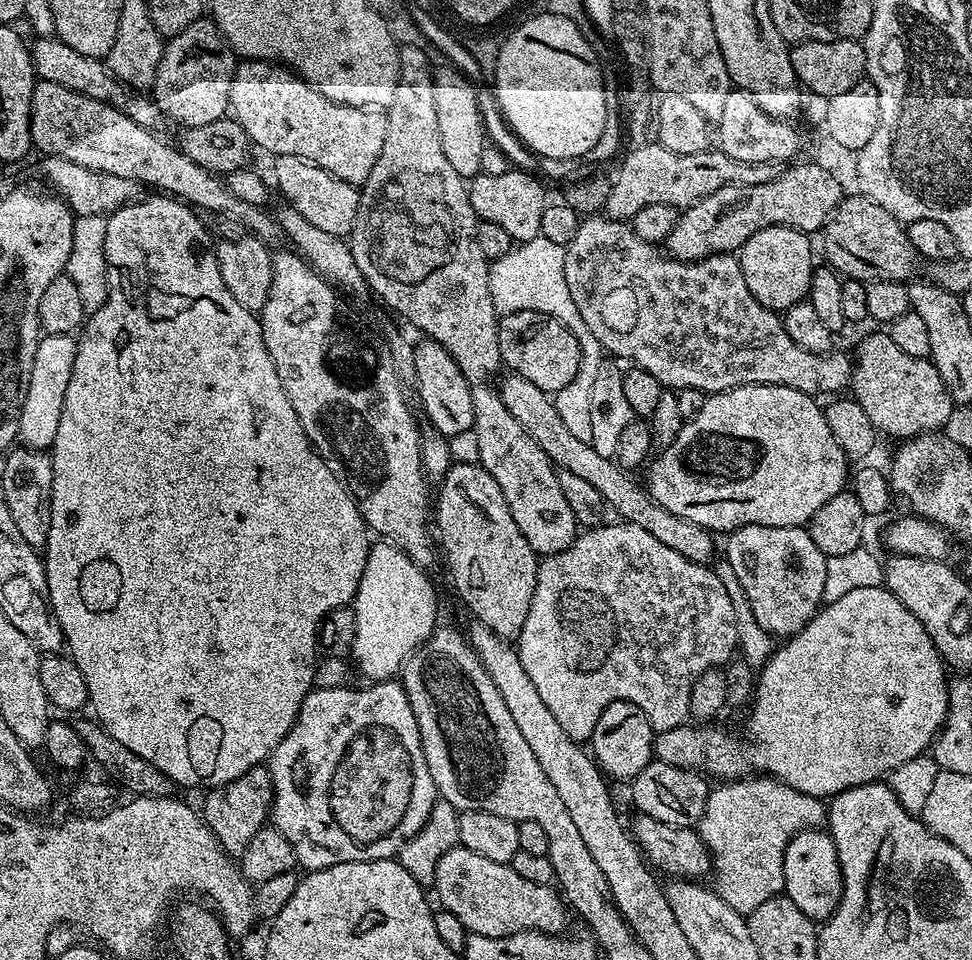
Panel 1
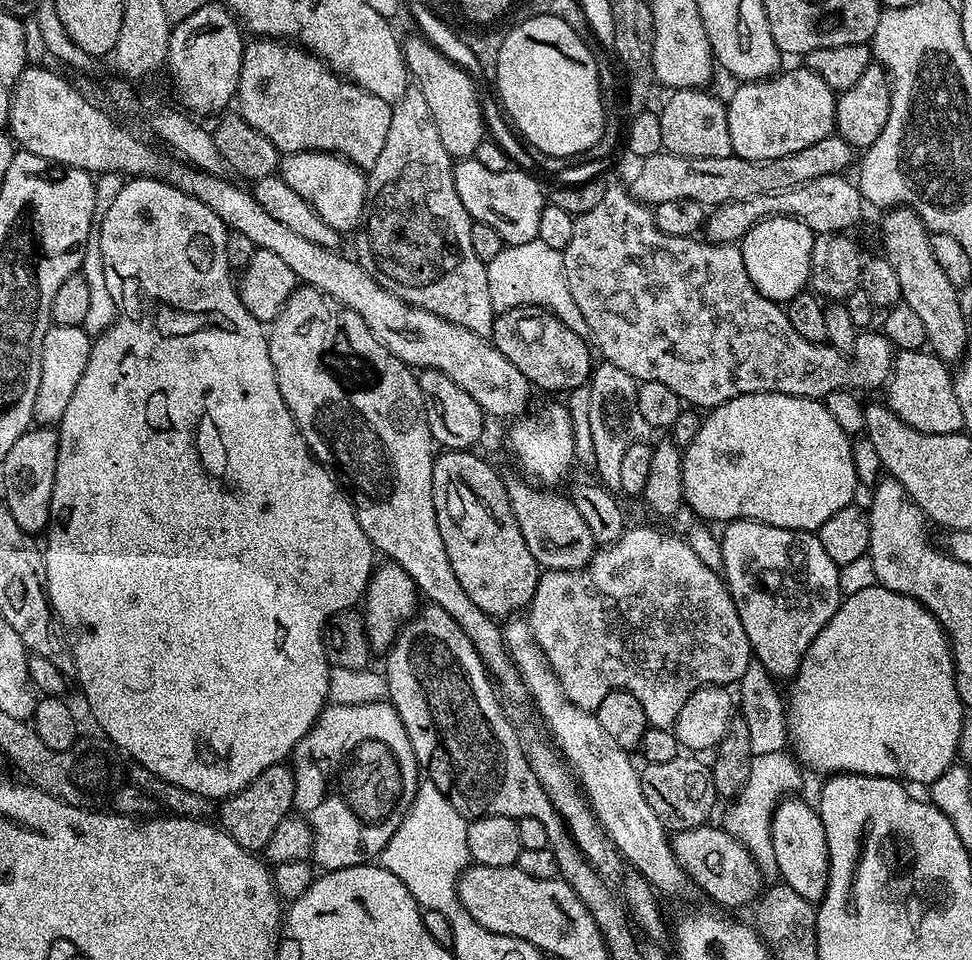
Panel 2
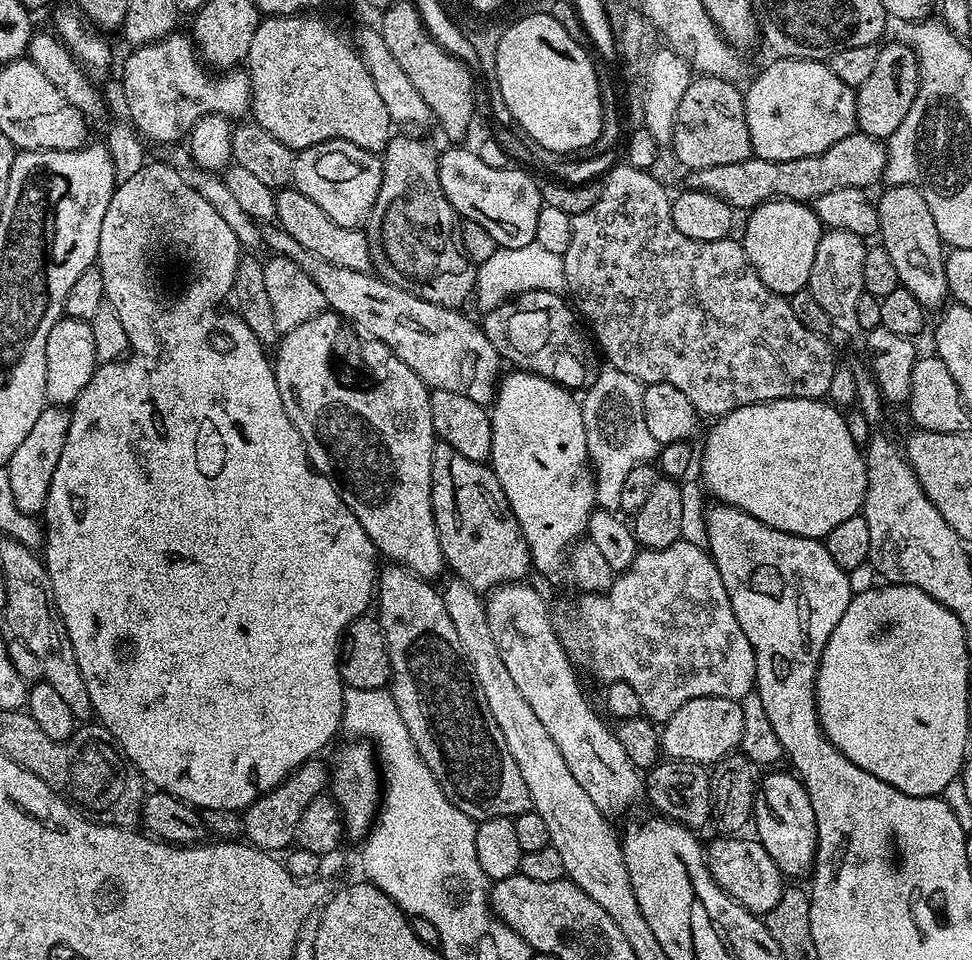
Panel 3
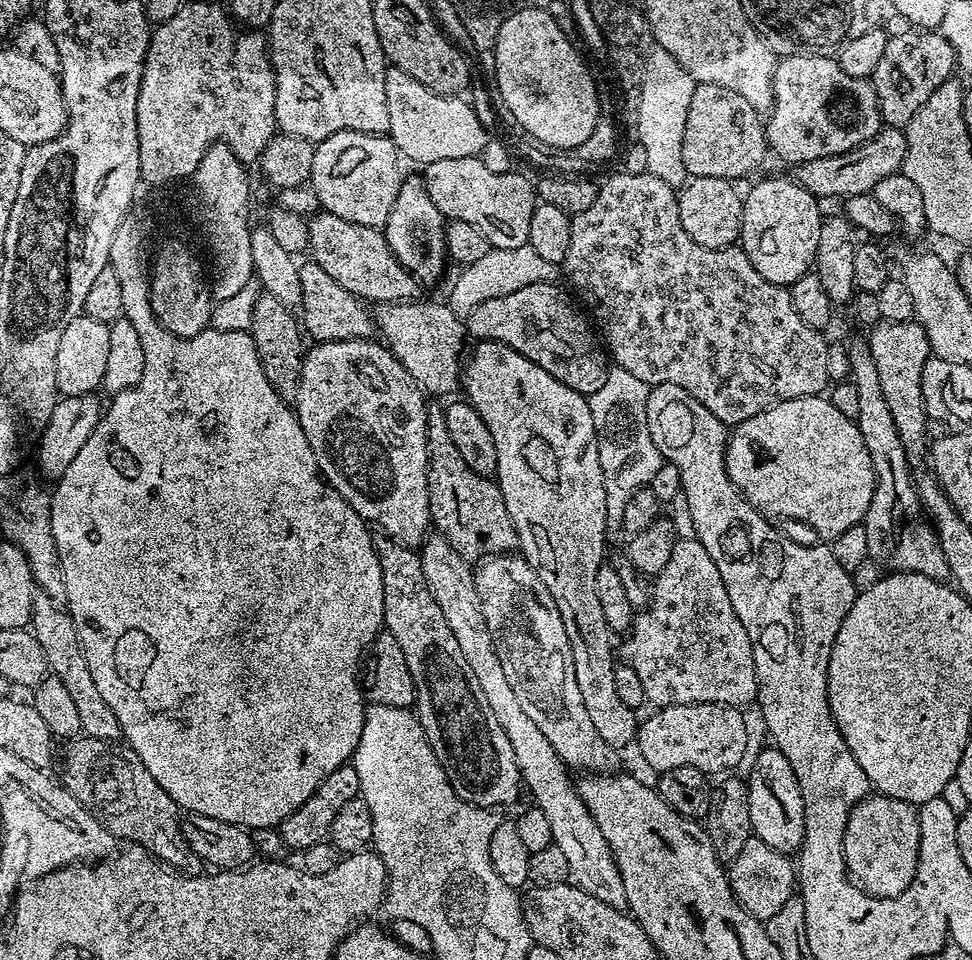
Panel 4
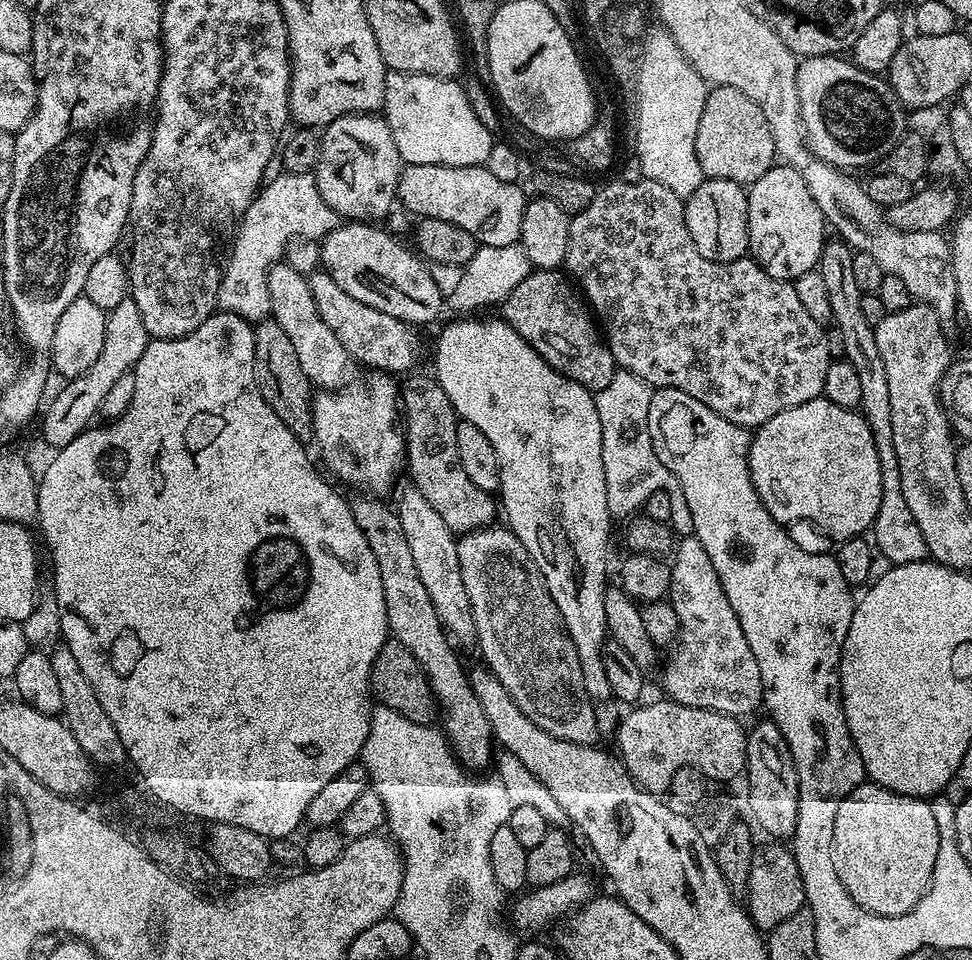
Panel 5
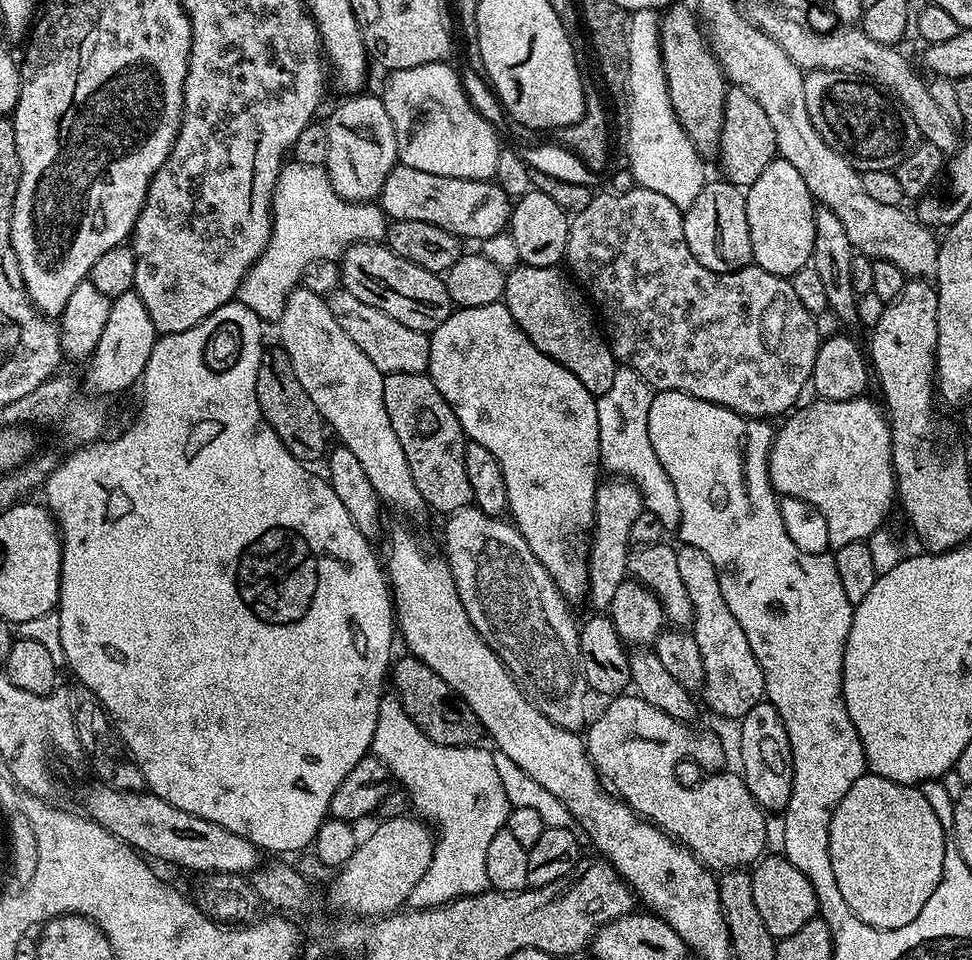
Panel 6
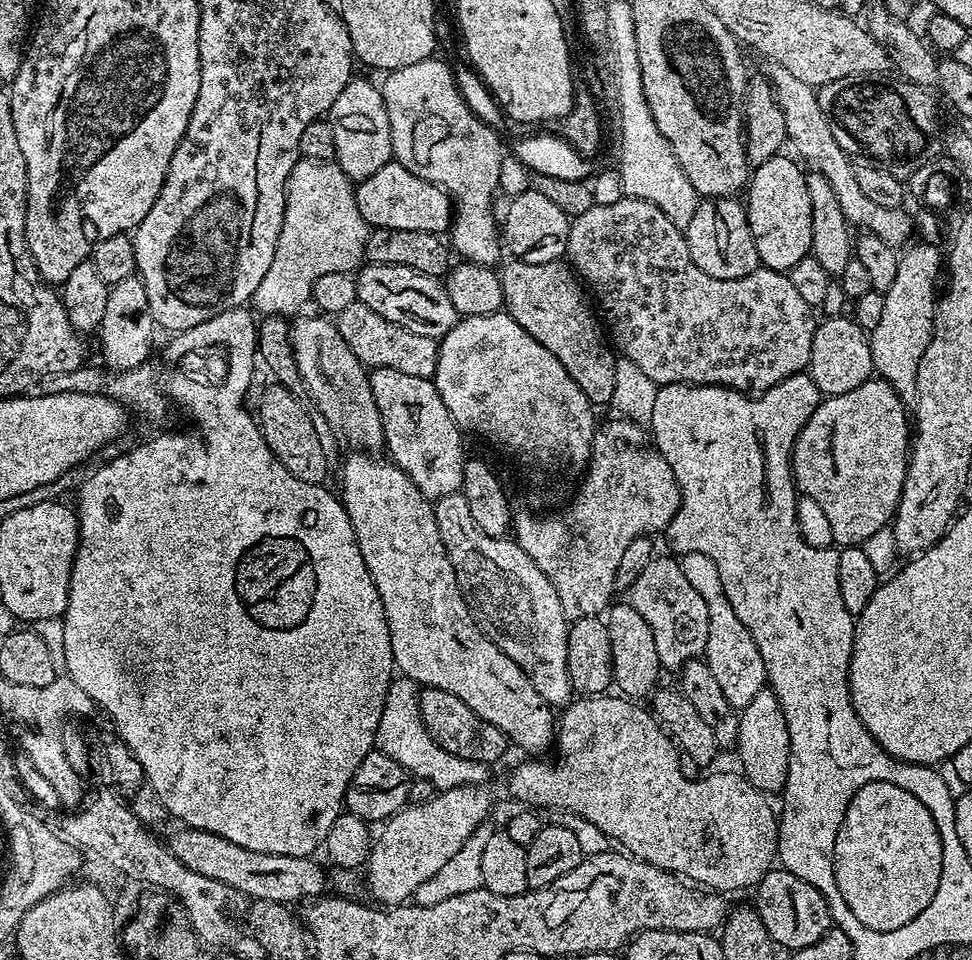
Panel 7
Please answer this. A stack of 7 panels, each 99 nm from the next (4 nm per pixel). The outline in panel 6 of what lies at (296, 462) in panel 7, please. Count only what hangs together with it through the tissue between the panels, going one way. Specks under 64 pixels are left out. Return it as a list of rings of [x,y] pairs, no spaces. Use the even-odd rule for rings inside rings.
[[[269,347],[262,354],[256,375],[256,393],[259,409],[262,410],[267,424],[296,458],[313,462],[312,460],[323,457],[326,450],[326,447],[324,448],[326,425],[320,411],[314,406],[306,390],[302,389],[302,384],[298,382],[298,374],[294,374],[294,366],[283,348]]]

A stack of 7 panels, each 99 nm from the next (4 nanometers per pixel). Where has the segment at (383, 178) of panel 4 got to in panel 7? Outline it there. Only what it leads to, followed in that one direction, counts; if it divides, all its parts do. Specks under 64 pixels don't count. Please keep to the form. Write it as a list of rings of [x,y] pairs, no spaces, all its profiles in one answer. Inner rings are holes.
[[[352,79],[342,94],[334,98],[330,119],[334,126],[335,162],[351,181],[370,178],[374,170],[382,170],[393,159],[390,118],[386,114],[384,93],[377,85],[375,88],[368,80]]]

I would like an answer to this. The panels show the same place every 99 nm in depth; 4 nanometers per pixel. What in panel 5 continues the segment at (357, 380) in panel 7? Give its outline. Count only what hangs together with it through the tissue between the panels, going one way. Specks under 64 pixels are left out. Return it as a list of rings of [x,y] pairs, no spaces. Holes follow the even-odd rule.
[[[279,262],[268,270],[269,296],[272,303],[271,319],[286,330],[294,351],[298,353],[298,362],[302,365],[302,374],[306,374],[308,383],[320,390],[339,390],[353,383],[357,365],[349,356],[346,346],[338,342],[338,334],[322,322],[318,306],[314,306],[314,294],[310,294],[308,276],[294,270],[287,262]],[[414,486],[407,487],[399,489],[400,504],[397,503],[395,509],[402,522],[402,534],[406,534],[406,543],[410,545],[414,566],[418,566],[418,578],[422,578],[422,586],[426,586],[426,594],[430,594],[434,602],[434,610],[444,624],[444,631],[457,641],[460,639],[464,644],[475,645],[474,614],[470,597],[466,595],[466,586],[462,583],[462,566],[458,566],[457,537],[448,529],[446,522],[442,522],[438,510],[422,498],[420,491]]]

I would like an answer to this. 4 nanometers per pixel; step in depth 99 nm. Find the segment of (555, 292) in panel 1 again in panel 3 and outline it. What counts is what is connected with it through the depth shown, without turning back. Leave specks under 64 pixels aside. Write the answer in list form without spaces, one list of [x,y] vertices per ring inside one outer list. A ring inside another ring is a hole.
[[[534,242],[517,248],[497,247],[496,253],[476,269],[474,304],[481,308],[481,313],[487,314],[523,292],[563,293],[567,287],[563,256],[553,254]],[[611,366],[601,367],[594,382],[583,393],[580,400],[582,422],[586,426],[586,446],[588,458],[594,469],[596,478],[596,503],[601,509],[619,509],[622,502],[622,485],[626,482],[626,474],[634,470],[634,466],[655,461],[660,455],[661,447],[646,427],[646,414],[642,414],[642,398],[645,385],[635,380],[630,374],[622,374],[622,370]]]

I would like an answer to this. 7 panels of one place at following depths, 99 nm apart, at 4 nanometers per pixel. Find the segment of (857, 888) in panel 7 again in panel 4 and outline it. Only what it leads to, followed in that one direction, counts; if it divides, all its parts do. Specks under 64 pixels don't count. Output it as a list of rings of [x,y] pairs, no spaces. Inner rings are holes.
[[[884,794],[863,803],[853,814],[854,826],[846,837],[846,851],[858,878],[883,896],[906,894],[920,866],[919,811]]]

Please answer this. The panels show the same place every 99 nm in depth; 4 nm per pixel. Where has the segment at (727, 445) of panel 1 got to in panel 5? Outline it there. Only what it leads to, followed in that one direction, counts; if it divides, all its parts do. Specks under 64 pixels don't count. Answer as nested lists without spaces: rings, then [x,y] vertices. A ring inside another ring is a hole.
[[[817,398],[810,402],[802,402],[802,406],[794,406],[790,410],[782,410],[782,414],[774,414],[774,418],[770,418],[770,422],[766,422],[755,429],[754,435],[751,437],[748,445],[748,473],[756,487],[758,498],[766,506],[769,514],[775,520],[779,520],[781,525],[792,526],[795,520],[809,520],[814,527],[821,528],[832,539],[832,542],[839,542],[849,540],[855,536],[864,536],[867,533],[867,528],[869,531],[876,523],[878,506],[882,502],[882,470],[880,469],[878,450],[874,446],[872,431],[859,411],[843,408],[842,406],[834,406],[834,402]]]

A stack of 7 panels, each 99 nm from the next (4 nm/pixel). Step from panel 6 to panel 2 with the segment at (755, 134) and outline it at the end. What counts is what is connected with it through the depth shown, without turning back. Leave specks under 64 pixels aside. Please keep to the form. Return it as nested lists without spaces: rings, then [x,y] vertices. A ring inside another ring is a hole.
[[[678,88],[669,95],[672,97],[665,102],[664,109],[659,109],[658,112],[662,122],[663,151],[690,158],[726,158],[732,155],[728,105],[723,99],[719,100],[718,97],[711,96],[710,93],[711,91],[703,88]]]

